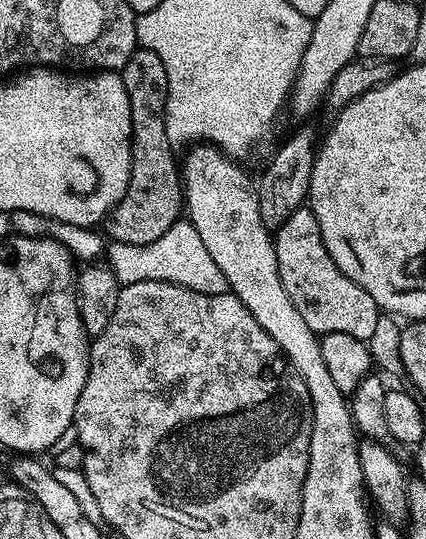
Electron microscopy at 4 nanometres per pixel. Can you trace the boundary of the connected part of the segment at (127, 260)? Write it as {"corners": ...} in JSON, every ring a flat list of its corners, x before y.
{"corners":[[182,223,168,227,168,231,164,231,164,235,156,239,156,243,133,245,110,241,104,257,119,286,141,281,167,281,180,287,188,287,192,291,200,291,204,295,220,295,228,289,220,267,212,263,212,255,208,255,208,251,202,246,200,235,196,235]]}

